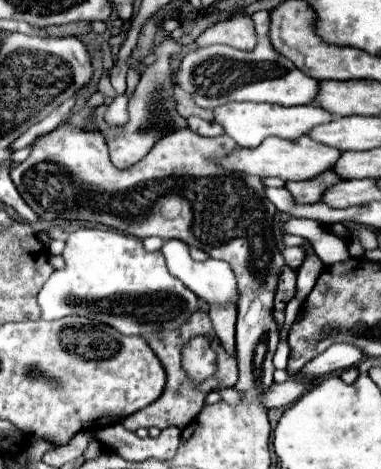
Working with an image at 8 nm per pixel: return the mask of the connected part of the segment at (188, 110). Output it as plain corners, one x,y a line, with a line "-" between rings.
173,87
173,93
175,93
175,101
177,101
177,113
179,113
181,117
197,115
197,117
201,117
201,119
213,121
213,113
211,113
211,111
203,111
201,107
197,107
195,101
191,99
191,95
187,95
181,87

